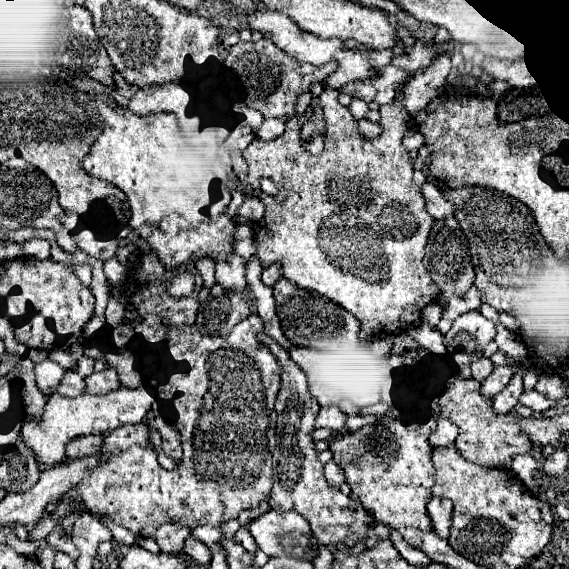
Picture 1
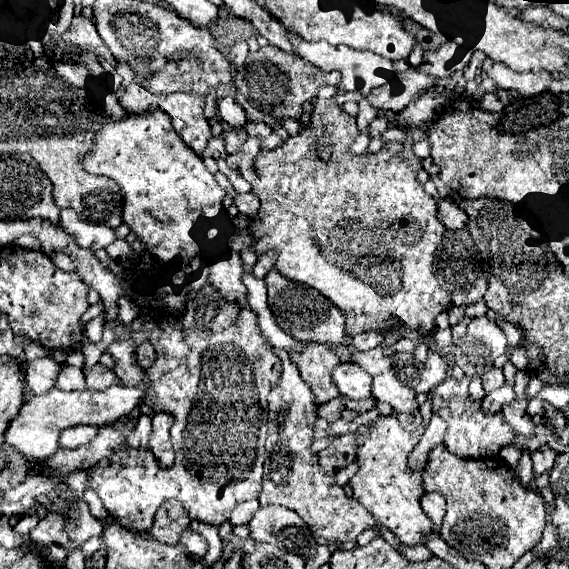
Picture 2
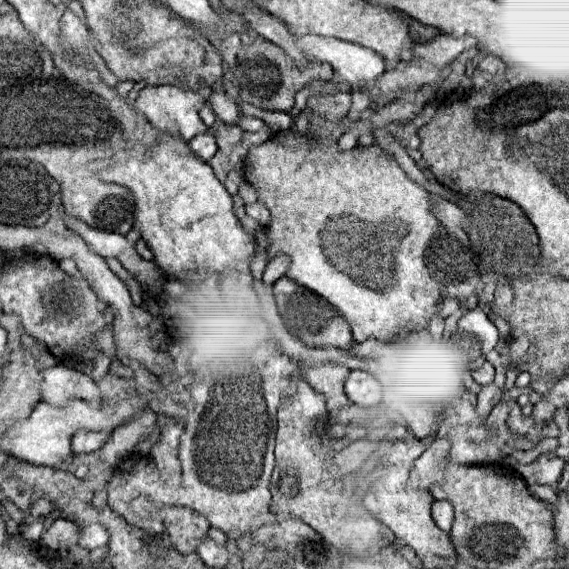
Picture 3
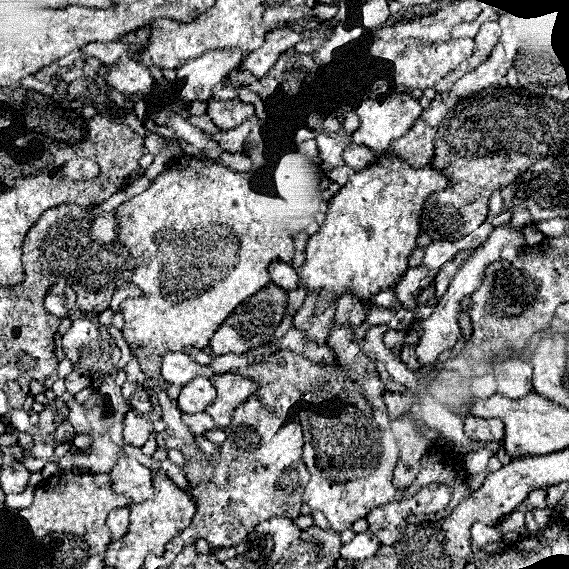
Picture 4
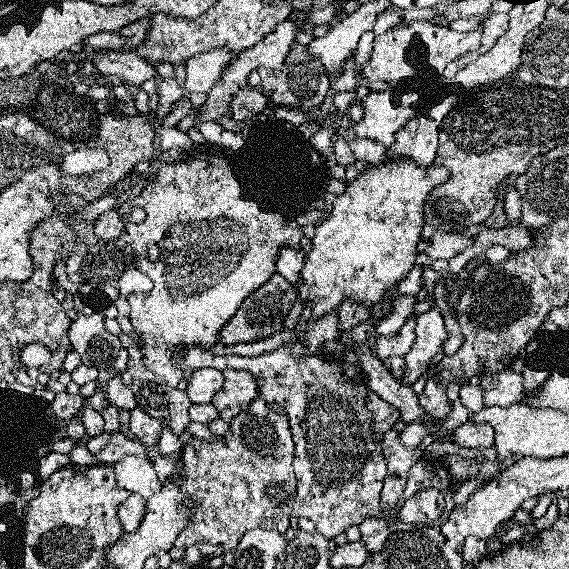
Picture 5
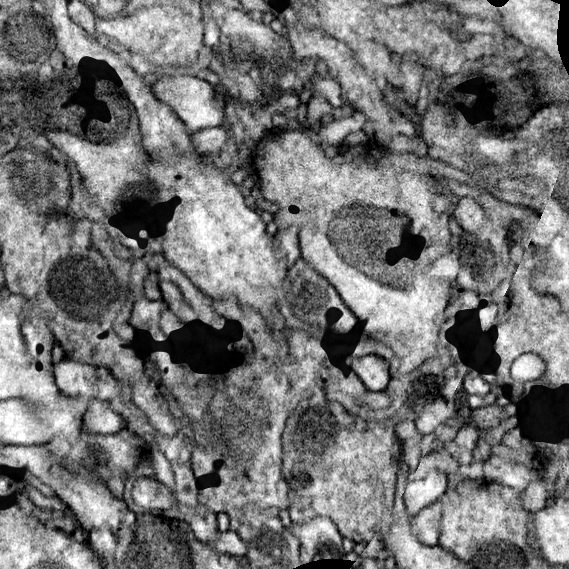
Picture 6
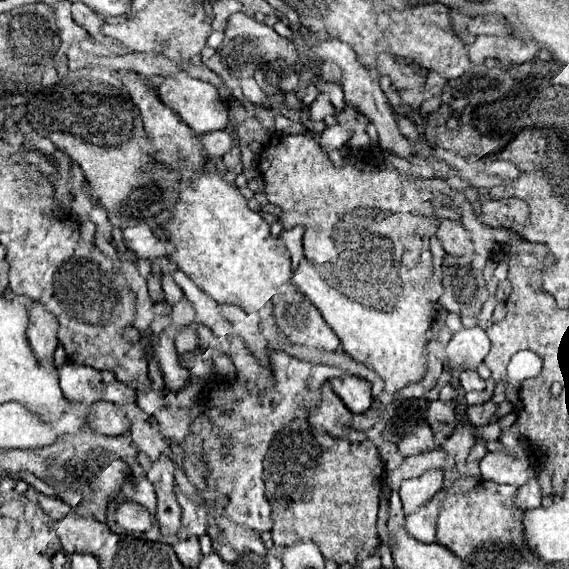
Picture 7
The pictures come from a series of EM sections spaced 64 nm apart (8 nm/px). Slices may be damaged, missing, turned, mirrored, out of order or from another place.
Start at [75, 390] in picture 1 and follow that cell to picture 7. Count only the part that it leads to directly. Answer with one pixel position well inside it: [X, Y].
[116, 392]

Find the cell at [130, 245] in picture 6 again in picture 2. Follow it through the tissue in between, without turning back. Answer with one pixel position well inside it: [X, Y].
[92, 237]

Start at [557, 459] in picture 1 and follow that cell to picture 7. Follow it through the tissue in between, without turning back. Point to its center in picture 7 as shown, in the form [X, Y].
[526, 498]

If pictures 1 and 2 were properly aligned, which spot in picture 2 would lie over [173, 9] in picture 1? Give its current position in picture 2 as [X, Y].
[182, 16]

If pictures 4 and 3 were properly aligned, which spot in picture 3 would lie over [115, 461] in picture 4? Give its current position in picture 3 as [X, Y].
[444, 453]

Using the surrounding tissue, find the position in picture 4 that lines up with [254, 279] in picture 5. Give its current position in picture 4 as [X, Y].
[245, 287]

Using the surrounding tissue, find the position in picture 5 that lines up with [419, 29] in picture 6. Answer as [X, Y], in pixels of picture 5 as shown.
[156, 41]

